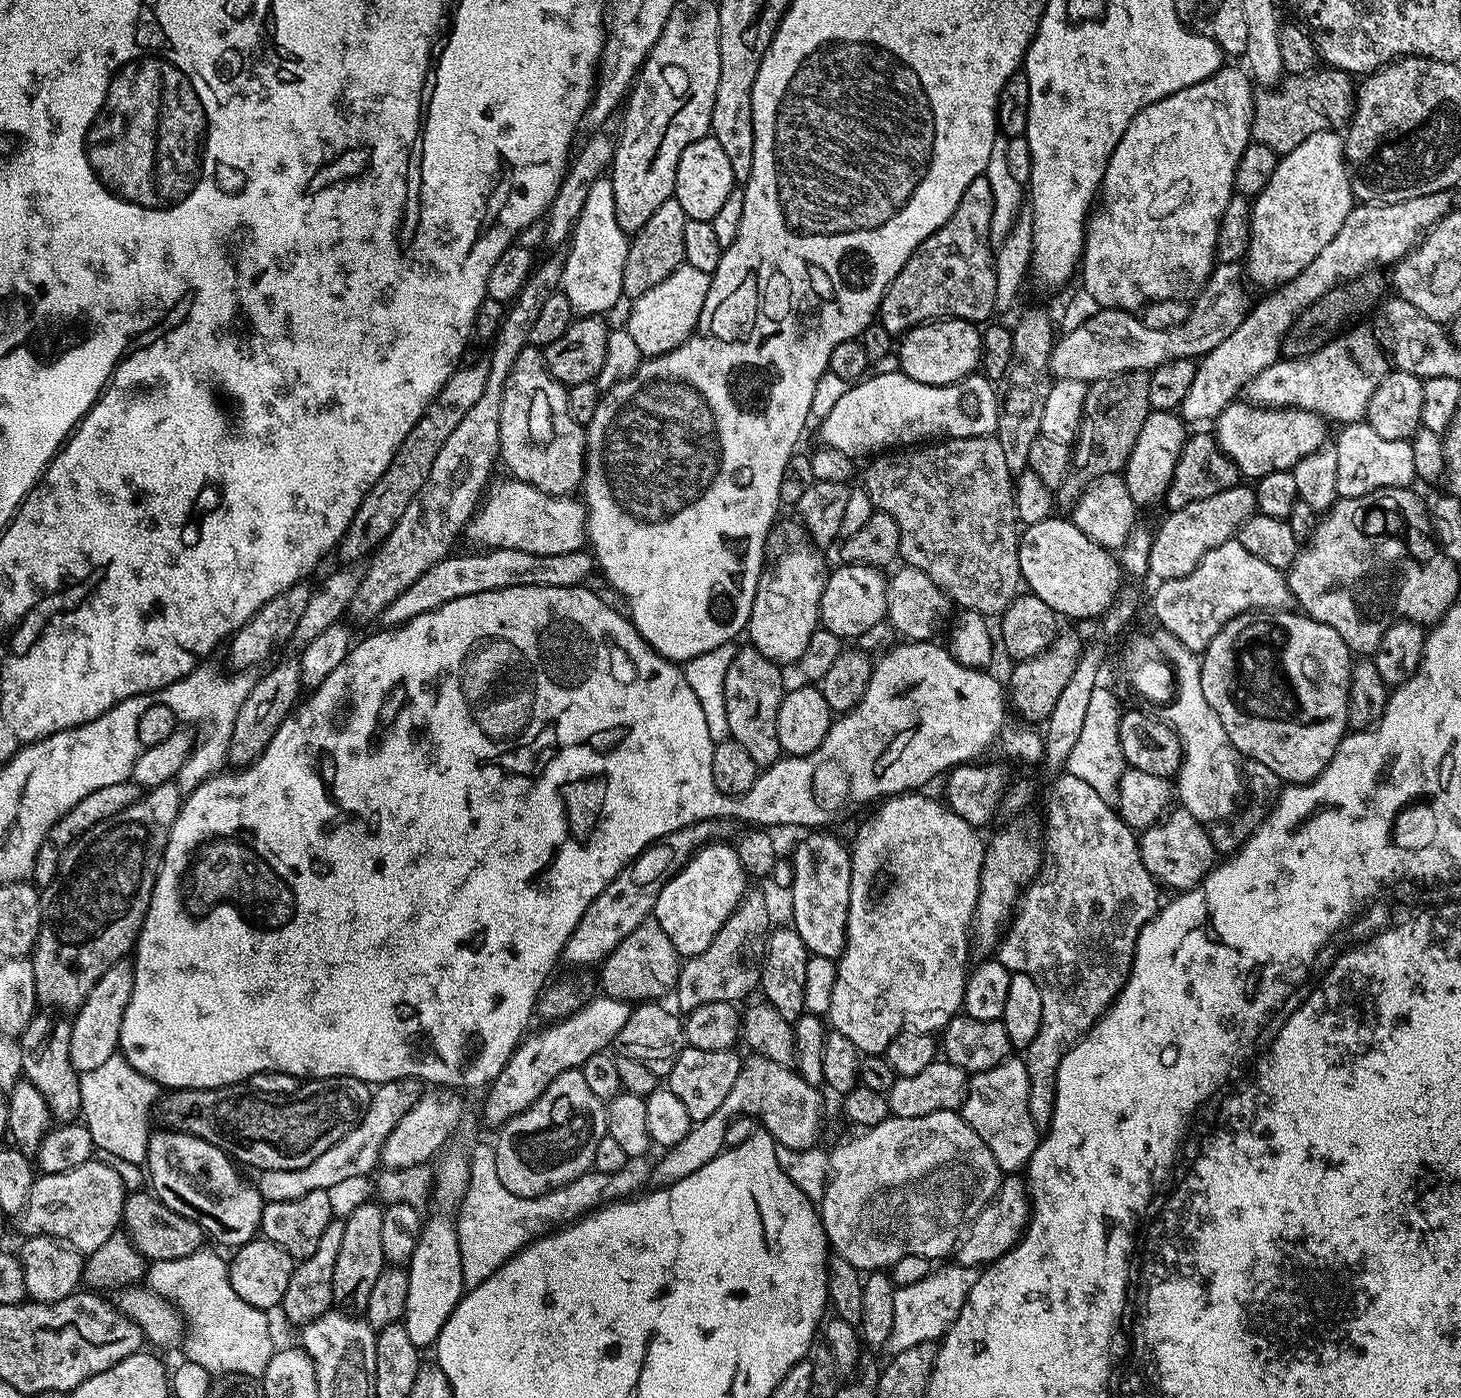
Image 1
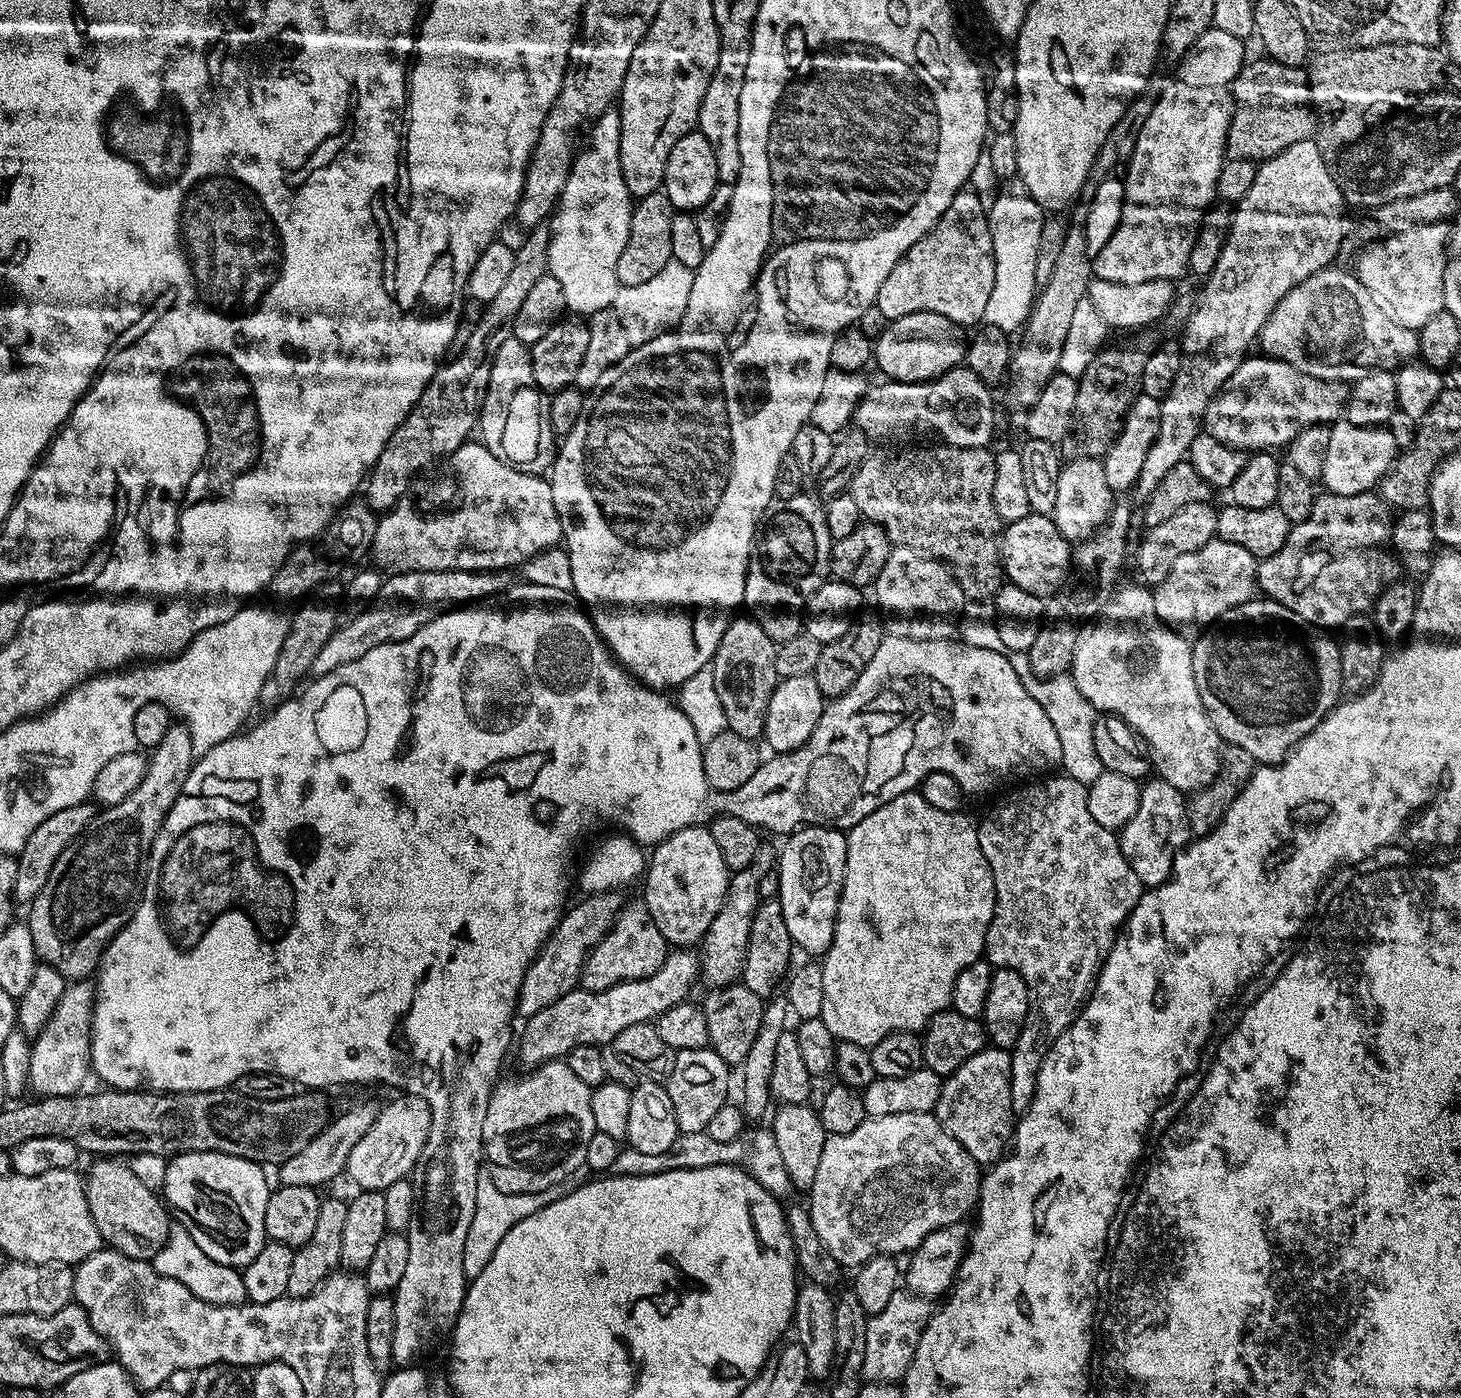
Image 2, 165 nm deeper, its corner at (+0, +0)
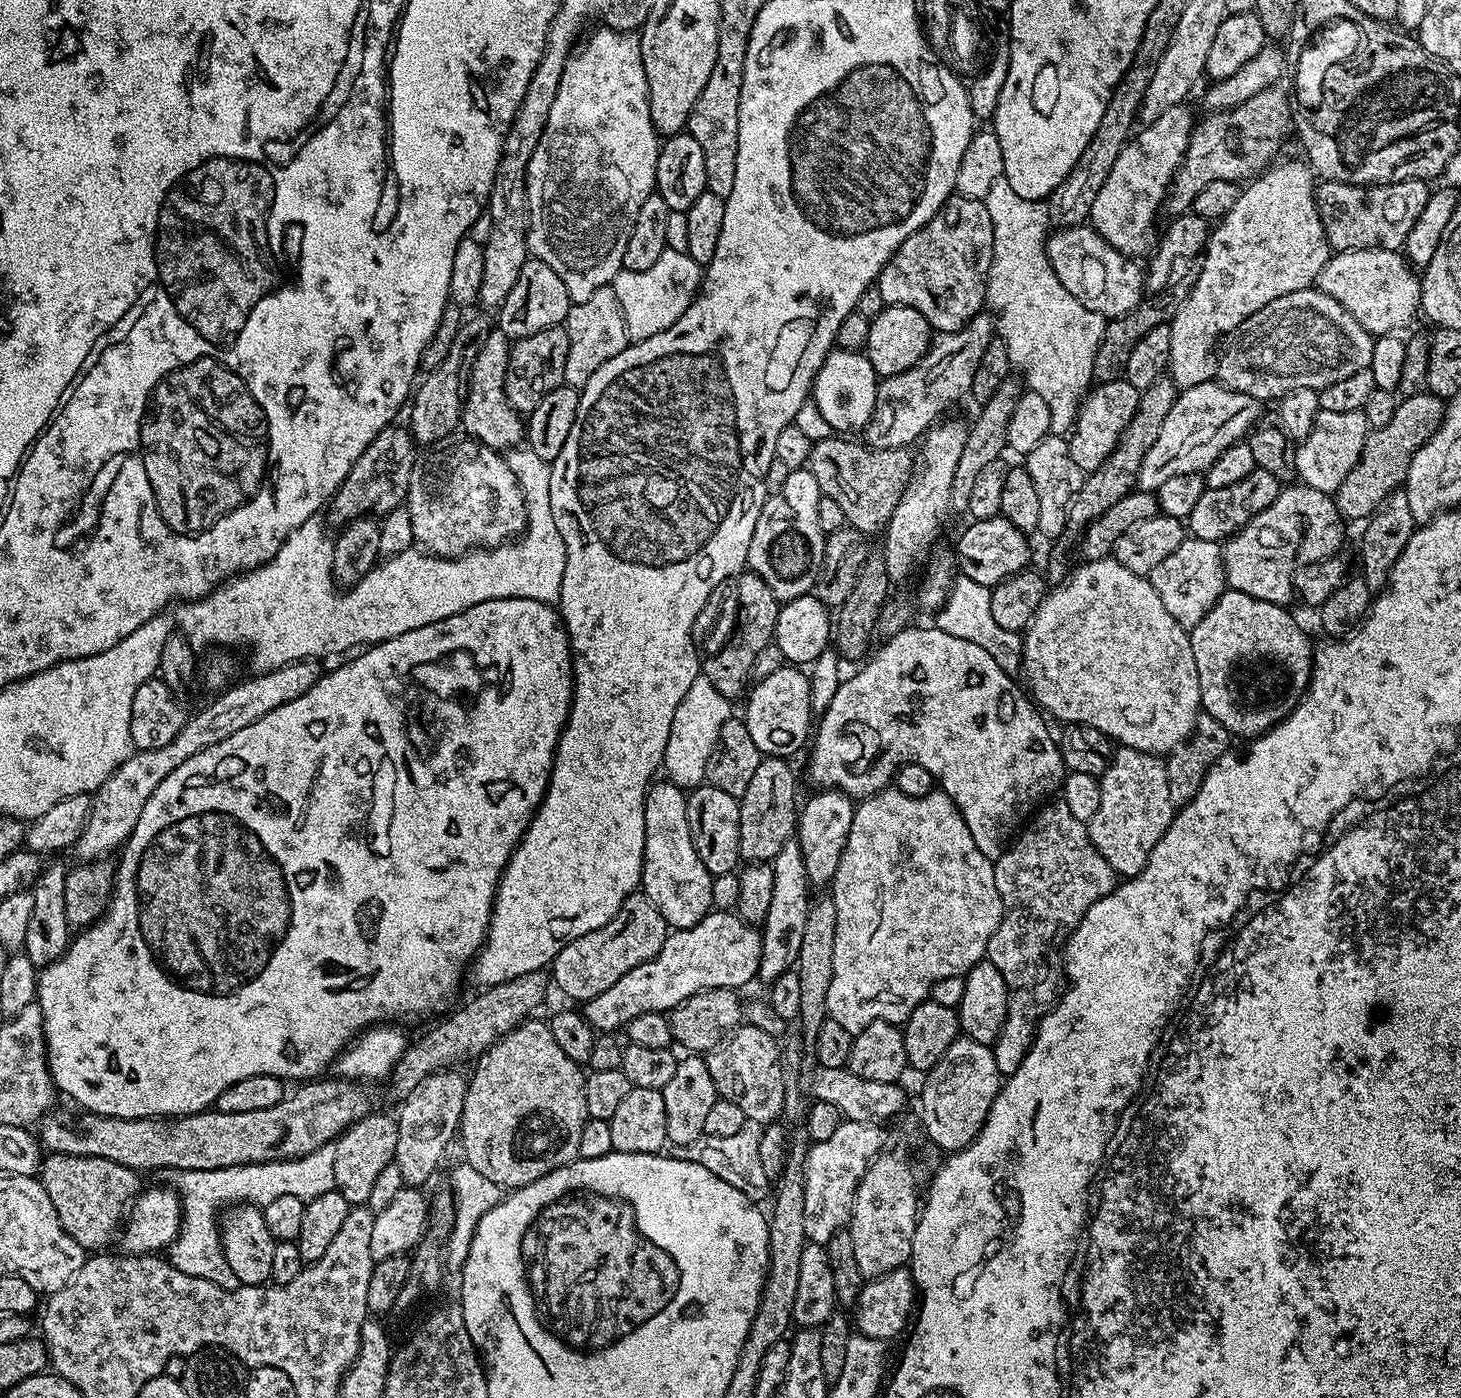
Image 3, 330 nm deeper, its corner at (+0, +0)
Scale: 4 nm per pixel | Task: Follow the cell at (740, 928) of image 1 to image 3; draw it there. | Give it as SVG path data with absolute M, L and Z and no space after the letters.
M784 758L761 759L740 802L740 858L744 862L772 862L794 836L798 815L796 780Z

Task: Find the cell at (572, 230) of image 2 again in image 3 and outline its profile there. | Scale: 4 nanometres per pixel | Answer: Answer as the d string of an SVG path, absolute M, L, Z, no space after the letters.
M601 29L592 36L592 41L568 61L568 65L562 70L562 78L558 86L558 94L554 98L554 104L550 106L550 112L546 118L546 126L538 146L528 163L526 173L526 231L528 234L528 250L535 259L546 262L568 291L568 298L572 304L581 304L594 294L594 290L606 288L611 285L616 273L621 271L624 262L624 251L628 235L632 233L632 223L636 221L638 210L646 198L653 195L656 186L656 163L660 153L661 137L652 125L652 119L648 114L648 83L645 78L645 70L642 66L642 54L640 53L640 37L624 30Z

